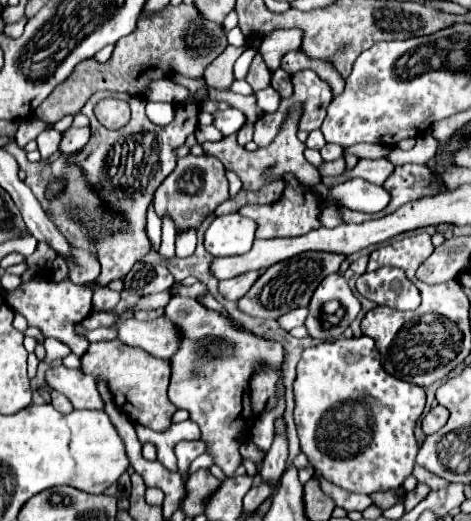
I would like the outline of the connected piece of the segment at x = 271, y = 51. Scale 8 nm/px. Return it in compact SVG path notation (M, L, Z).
M291 28L291 30L275 30L273 34L269 32L263 42L261 42L261 54L265 58L265 64L269 70L277 70L281 56L285 56L291 50L299 50L303 40L303 30Z

